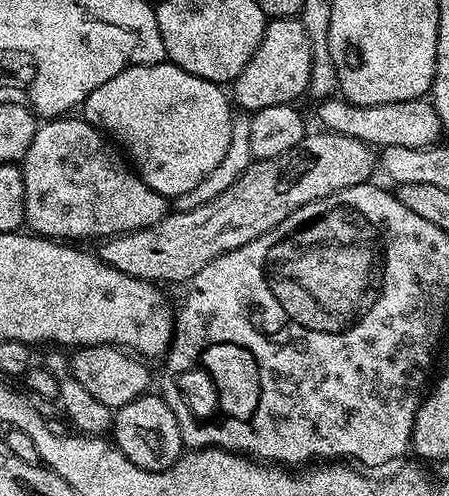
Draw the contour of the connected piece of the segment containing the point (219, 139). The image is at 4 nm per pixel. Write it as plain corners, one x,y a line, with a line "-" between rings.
165,61
145,67
128,67
118,73
118,77
110,77
106,85
94,89
94,93
84,99
82,115
123,148
141,181
150,185
154,193
175,197
190,193
190,189
199,185
210,169
218,169
222,157
226,157
226,149
230,149
234,107
221,84
194,77
194,73
186,73
186,69

